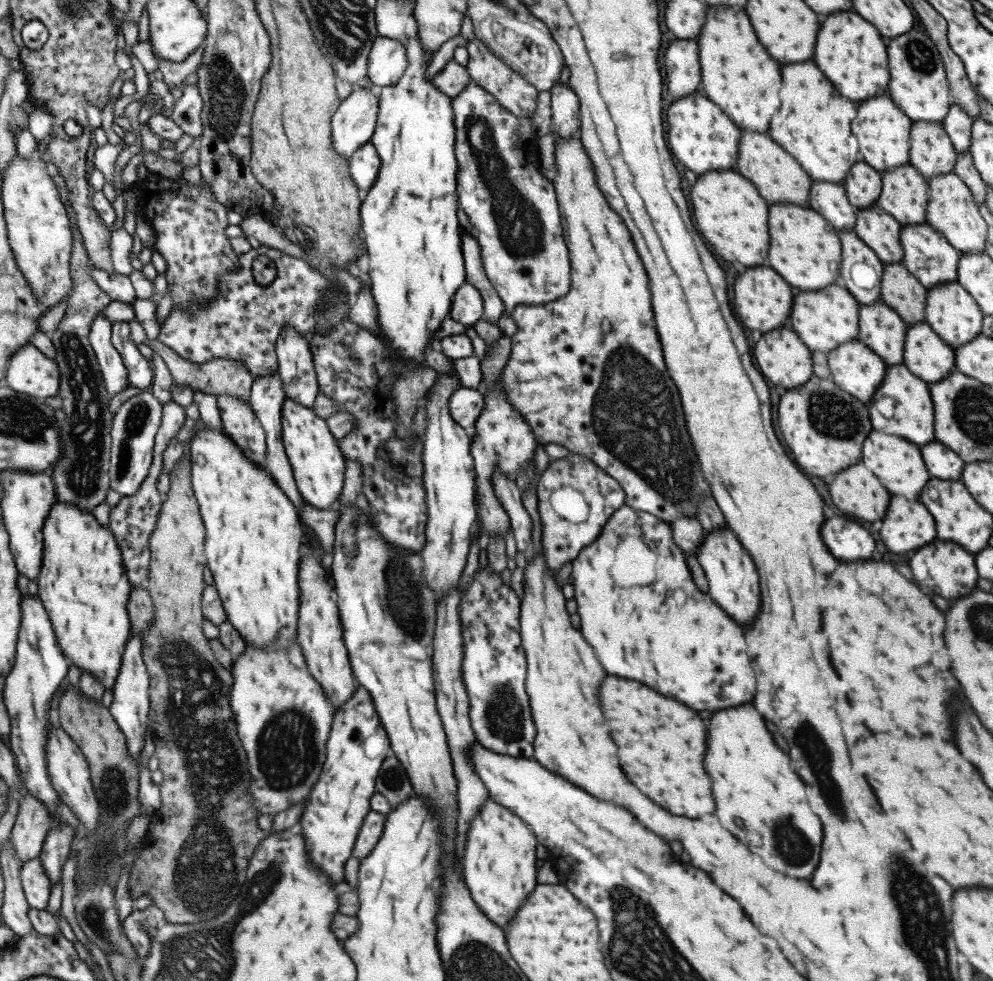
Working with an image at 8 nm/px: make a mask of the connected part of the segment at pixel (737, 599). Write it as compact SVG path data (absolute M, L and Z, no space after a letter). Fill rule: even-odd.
M726 525L718 531L705 534L703 543L696 550L696 559L708 582L708 595L718 607L725 611L738 625L748 627L760 609L760 588L754 562L749 553L733 536L733 531Z

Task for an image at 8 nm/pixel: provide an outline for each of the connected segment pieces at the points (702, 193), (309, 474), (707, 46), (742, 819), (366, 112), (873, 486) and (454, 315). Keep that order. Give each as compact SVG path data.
M725 170L700 174L690 188L688 197L693 206L696 230L721 258L747 268L767 264L767 204L752 182L739 173Z
M286 398L281 405L281 440L296 489L305 503L319 510L332 508L344 483L345 458L326 422L296 401Z
M707 6L705 20L696 42L699 48L701 76L699 91L709 102L717 105L741 131L765 132L769 126L769 118L779 110L779 96L777 96L779 84L781 84L779 66L757 42L747 16L735 8L711 10L711 6Z
M751 704L713 712L707 720L707 752L703 764L711 780L719 824L741 842L749 842L747 832L765 838L761 844L749 844L749 852L757 854L773 870L791 878L811 876L819 858L821 822L809 810L803 782L791 772L787 754L775 746L763 718Z
M360 86L357 89L352 89L351 94L339 102L337 109L331 115L330 137L333 150L339 156L350 158L357 147L368 142L373 134L378 113L378 100L373 96L370 89L363 89Z
M863 464L844 468L828 480L830 498L841 511L861 520L883 520L890 494Z
M464 282L452 296L449 318L465 327L482 319L482 298L476 288Z

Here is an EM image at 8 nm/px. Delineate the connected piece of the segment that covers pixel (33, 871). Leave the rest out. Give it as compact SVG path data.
M40 858L28 860L22 866L22 883L28 903L39 910L47 908L54 882L49 878Z

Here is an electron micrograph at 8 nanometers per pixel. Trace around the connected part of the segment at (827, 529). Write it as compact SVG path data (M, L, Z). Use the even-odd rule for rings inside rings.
M825 512L821 538L827 550L839 560L867 560L873 552L873 538L859 524Z

